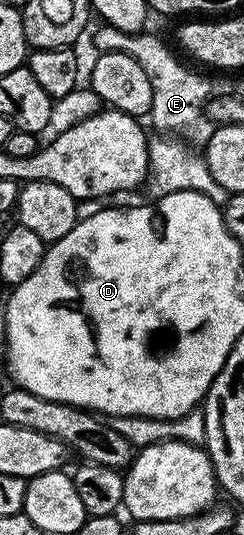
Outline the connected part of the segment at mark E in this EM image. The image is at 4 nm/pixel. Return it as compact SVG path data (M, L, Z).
M106 24L100 27L93 36L93 44L98 53L107 53L110 50L123 51L131 54L144 69L146 79L149 80L153 91L149 122L152 122L157 129L155 131L161 134L176 134L193 148L206 147L218 126L218 123L208 117L204 108L205 101L208 101L213 94L212 81L179 62L163 41L147 34L148 32L129 34Z

